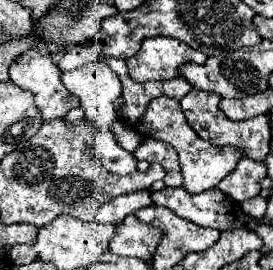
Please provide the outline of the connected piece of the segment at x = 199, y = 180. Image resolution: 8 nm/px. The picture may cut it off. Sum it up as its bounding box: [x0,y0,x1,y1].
[135,98,241,194]

